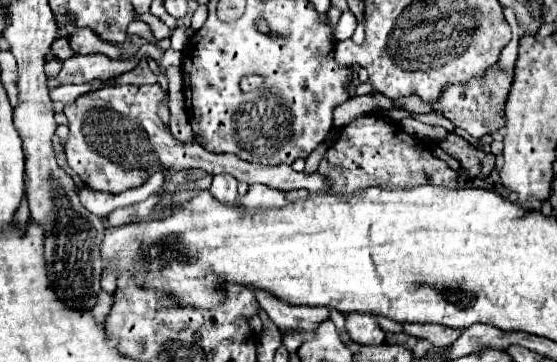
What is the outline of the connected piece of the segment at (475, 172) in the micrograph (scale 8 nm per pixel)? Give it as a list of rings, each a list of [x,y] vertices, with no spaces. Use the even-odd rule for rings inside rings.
[[[449,133],[449,137],[443,143],[443,151],[451,157],[457,157],[461,163],[461,169],[467,173],[469,179],[485,179],[495,169],[495,155],[485,153],[477,147],[473,147],[463,137]]]

